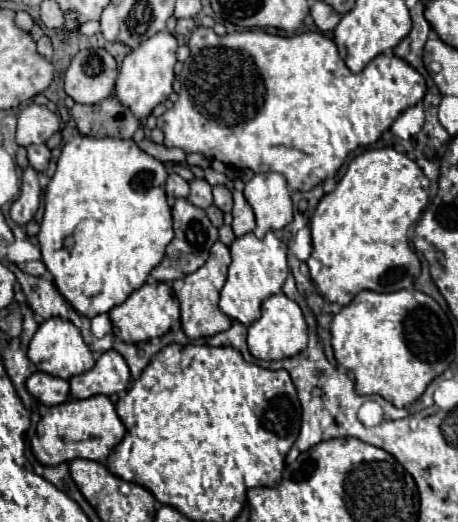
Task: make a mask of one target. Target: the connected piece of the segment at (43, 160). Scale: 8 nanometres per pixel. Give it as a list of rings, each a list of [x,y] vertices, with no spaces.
[[[45,144],[39,146],[27,146],[27,154],[29,154],[29,164],[37,170],[37,172],[45,172],[49,166],[49,158],[51,158],[51,150]]]

